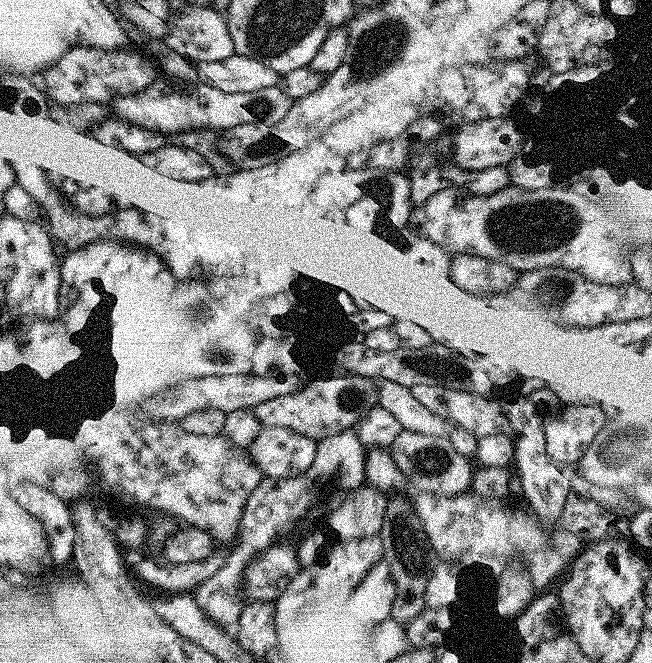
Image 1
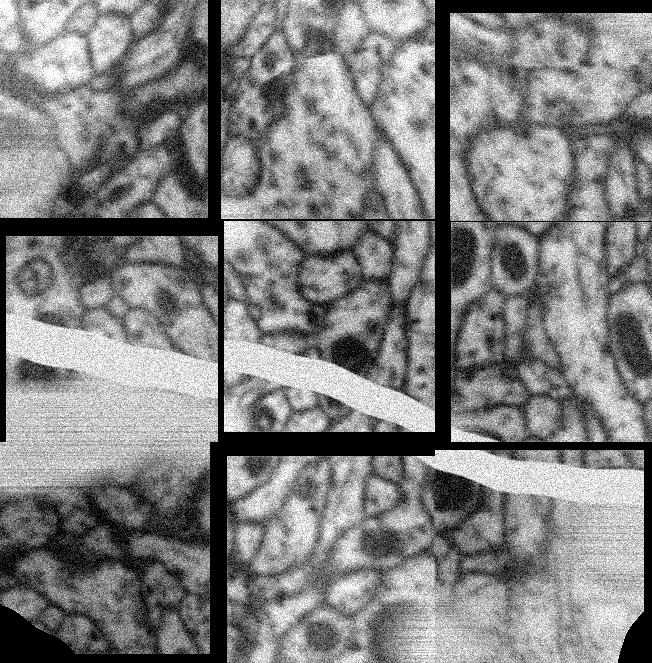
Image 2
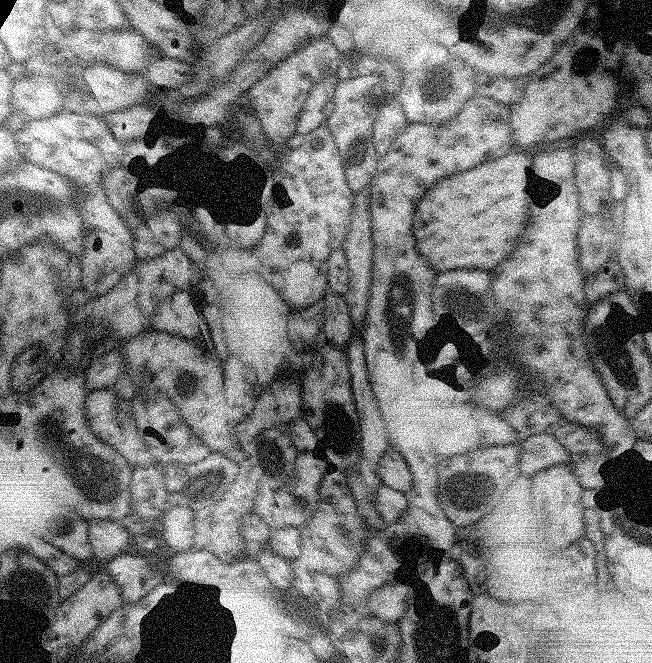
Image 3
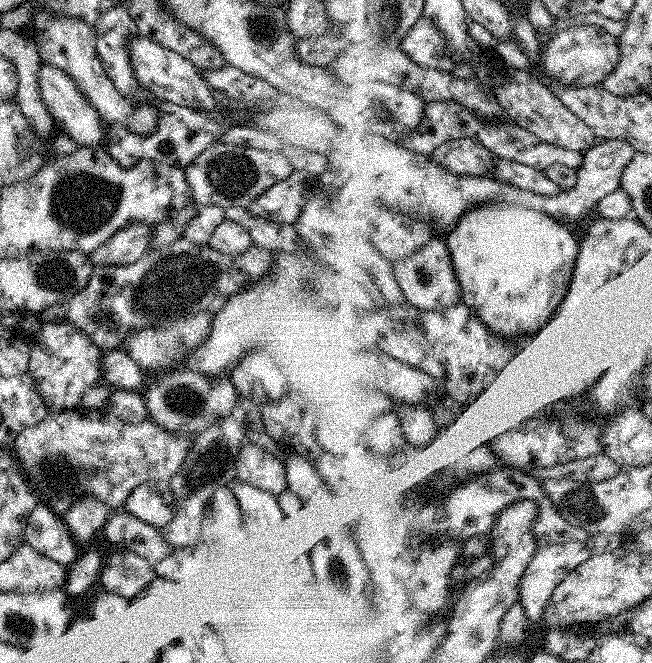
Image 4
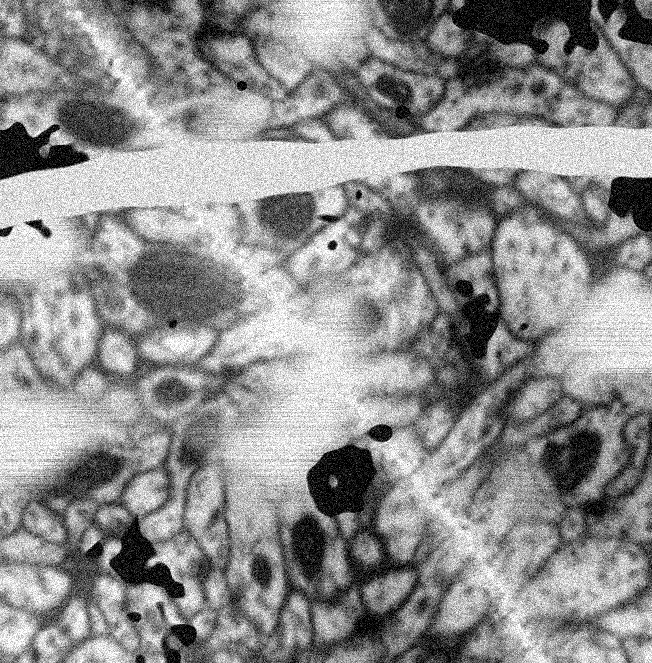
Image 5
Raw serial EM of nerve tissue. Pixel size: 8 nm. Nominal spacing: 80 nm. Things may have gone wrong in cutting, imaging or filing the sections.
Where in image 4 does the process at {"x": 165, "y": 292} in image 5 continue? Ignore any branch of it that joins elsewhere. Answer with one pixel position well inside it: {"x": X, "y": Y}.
{"x": 158, "y": 286}

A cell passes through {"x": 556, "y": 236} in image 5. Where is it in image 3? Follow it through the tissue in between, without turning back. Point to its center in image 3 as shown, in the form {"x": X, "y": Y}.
{"x": 467, "y": 218}

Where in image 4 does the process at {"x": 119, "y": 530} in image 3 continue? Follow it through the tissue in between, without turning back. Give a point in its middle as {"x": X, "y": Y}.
{"x": 126, "y": 574}

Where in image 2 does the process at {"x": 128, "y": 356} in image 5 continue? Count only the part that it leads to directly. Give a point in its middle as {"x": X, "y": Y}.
{"x": 247, "y": 539}

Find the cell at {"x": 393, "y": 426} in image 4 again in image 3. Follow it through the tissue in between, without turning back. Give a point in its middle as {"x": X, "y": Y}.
{"x": 336, "y": 327}

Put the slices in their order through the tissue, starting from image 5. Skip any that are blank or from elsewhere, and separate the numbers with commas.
5, 4, 1, 2, 3

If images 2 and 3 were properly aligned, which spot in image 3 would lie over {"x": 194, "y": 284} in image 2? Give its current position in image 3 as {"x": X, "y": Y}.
{"x": 201, "y": 309}

